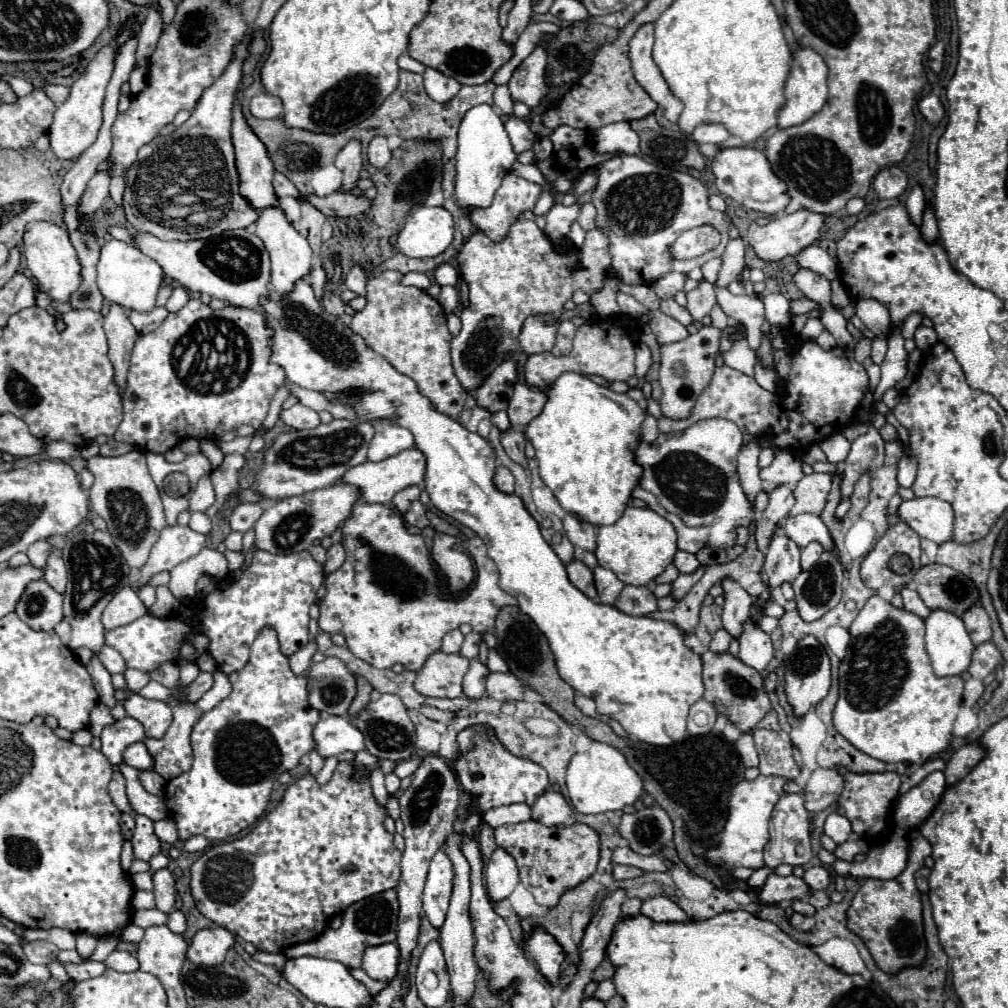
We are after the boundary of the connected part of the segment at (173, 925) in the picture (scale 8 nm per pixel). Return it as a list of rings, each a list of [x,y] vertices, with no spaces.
[[[180,910],[170,912],[168,928],[170,928],[174,934],[184,934],[184,930],[186,930],[186,918],[184,918],[184,914],[182,914]]]

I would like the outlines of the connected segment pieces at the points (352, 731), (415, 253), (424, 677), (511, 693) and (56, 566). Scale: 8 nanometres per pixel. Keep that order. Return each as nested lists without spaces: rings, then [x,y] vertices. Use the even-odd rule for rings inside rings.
[[[322,716],[314,728],[314,742],[316,752],[322,758],[338,756],[340,752],[358,752],[364,748],[362,734],[358,728],[340,716]]]
[[[420,206],[396,234],[394,246],[410,258],[430,258],[442,254],[454,236],[452,214],[442,206]]]
[[[434,652],[418,670],[414,686],[424,696],[458,698],[462,696],[462,678],[466,674],[468,664],[470,660],[458,654]]]
[[[490,672],[486,678],[486,692],[494,700],[520,700],[522,698],[522,684],[514,674]]]
[[[58,554],[50,556],[50,560],[44,566],[44,580],[58,592],[64,594],[66,590],[66,566],[62,564],[62,558]]]

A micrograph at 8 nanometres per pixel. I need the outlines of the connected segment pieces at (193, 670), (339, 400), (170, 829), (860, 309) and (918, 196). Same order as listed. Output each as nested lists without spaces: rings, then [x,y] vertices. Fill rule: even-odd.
[[[188,662],[184,666],[180,666],[180,682],[182,684],[190,684],[190,680],[194,680],[200,674],[200,668],[196,662]]]
[[[298,280],[288,296],[262,296],[260,308],[266,314],[266,328],[272,332],[268,338],[270,362],[278,364],[286,372],[288,382],[320,392],[330,404],[350,404],[360,422],[388,420],[408,428],[414,434],[416,448],[426,456],[424,486],[432,504],[476,532],[486,542],[488,556],[500,570],[500,588],[518,598],[520,610],[528,614],[548,638],[550,648],[558,660],[558,672],[562,672],[562,680],[566,680],[580,694],[592,696],[598,704],[598,714],[616,718],[628,736],[654,746],[670,746],[680,742],[686,736],[688,708],[700,700],[704,692],[700,656],[684,646],[684,634],[674,628],[674,624],[652,620],[648,616],[628,616],[614,606],[598,604],[582,594],[568,580],[564,564],[542,538],[538,522],[524,508],[522,498],[516,494],[504,494],[492,484],[496,460],[490,442],[476,432],[466,430],[448,414],[438,412],[434,404],[418,390],[412,378],[394,370],[394,366],[390,366],[384,356],[374,352],[360,334],[352,332],[350,326],[346,326],[338,316],[328,314],[316,300],[314,290],[306,280]]]
[[[158,820],[158,822],[154,822],[154,832],[156,832],[160,842],[174,844],[178,840],[178,832],[176,832],[176,826],[174,826],[172,820]]]
[[[860,300],[856,304],[856,316],[864,322],[864,326],[876,336],[882,334],[884,330],[890,330],[890,318],[888,318],[888,310],[876,302],[876,300]]]
[[[916,184],[910,190],[908,200],[906,200],[906,208],[908,208],[908,214],[914,220],[914,224],[920,226],[920,222],[922,222],[922,210],[924,210],[924,192],[922,192],[920,184]]]

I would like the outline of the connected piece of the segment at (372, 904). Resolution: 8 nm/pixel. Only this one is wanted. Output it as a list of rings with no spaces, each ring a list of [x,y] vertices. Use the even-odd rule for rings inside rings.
[[[386,890],[386,892],[380,892],[380,894],[370,896],[366,900],[354,902],[350,908],[346,908],[346,912],[342,914],[342,926],[338,930],[328,928],[316,940],[294,944],[284,954],[288,958],[318,956],[318,958],[338,960],[338,962],[346,964],[348,968],[360,968],[360,964],[362,964],[362,952],[368,946],[378,946],[378,944],[386,944],[386,942],[394,942],[396,940],[396,918],[398,918],[396,890]]]

